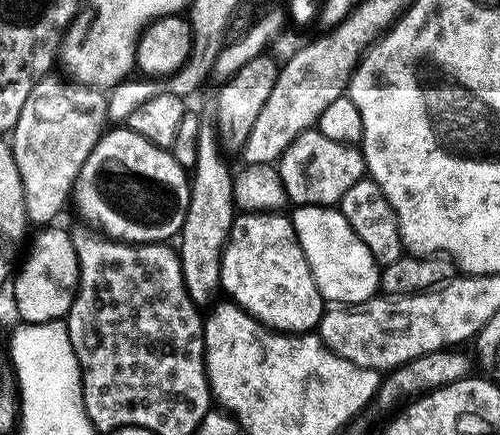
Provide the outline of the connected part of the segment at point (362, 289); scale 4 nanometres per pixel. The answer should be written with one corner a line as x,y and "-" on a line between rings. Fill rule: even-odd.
300,205
294,212
290,214
291,223
295,226
299,245
303,248
324,302
342,307
356,305
376,296
380,266
373,259
369,247
357,239
345,215
338,208
322,205

